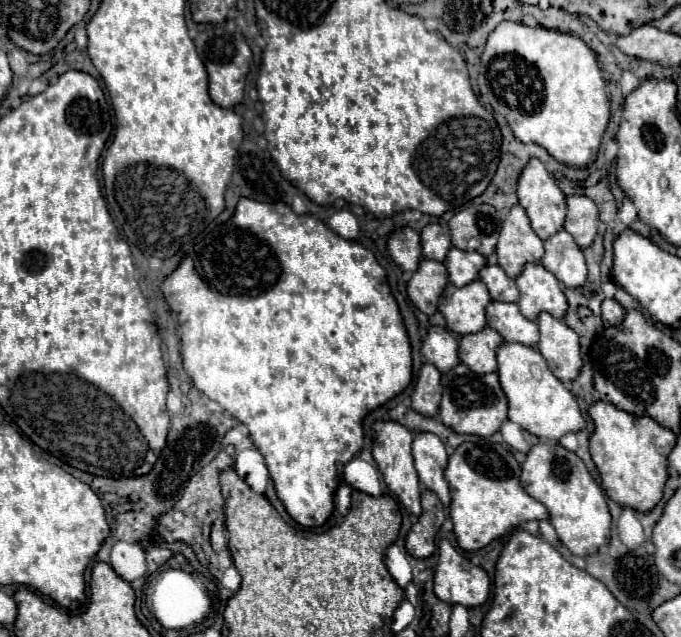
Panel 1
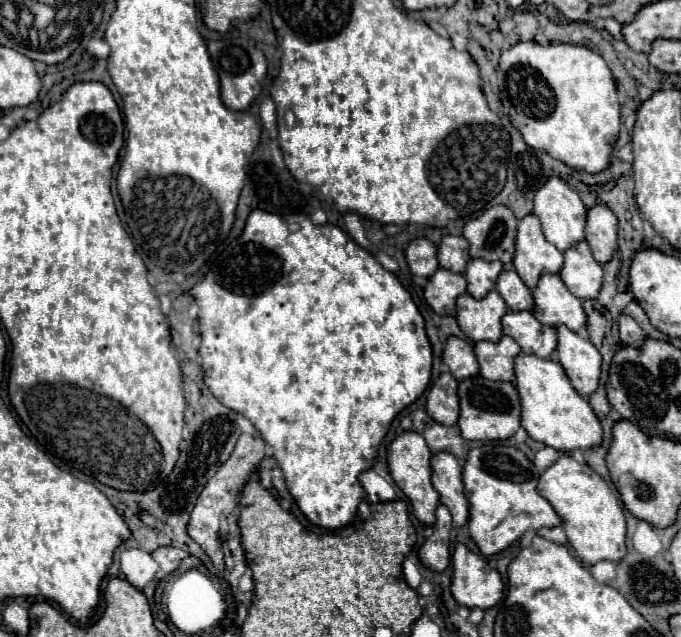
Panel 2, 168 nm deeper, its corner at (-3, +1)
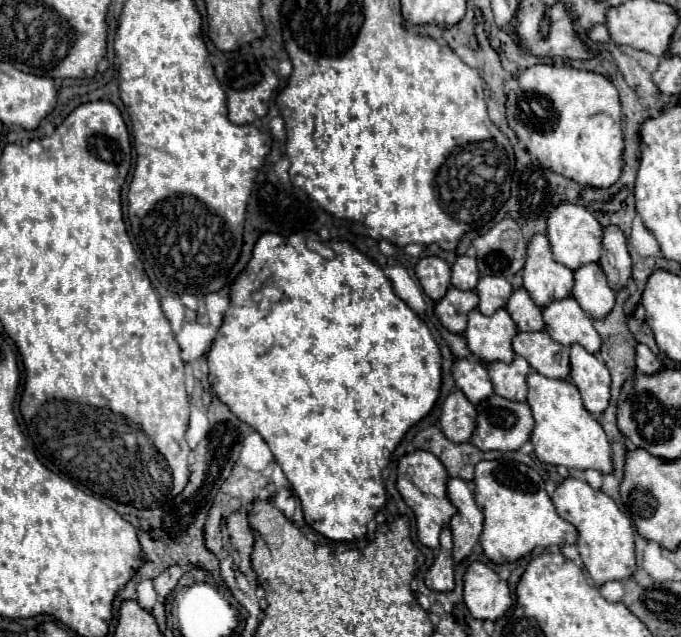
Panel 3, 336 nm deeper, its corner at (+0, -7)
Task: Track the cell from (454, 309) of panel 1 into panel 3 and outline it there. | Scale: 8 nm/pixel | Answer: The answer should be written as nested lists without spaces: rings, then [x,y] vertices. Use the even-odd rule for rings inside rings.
[[[502,308],[494,316],[484,316],[478,310],[468,314],[468,328],[464,332],[468,348],[482,358],[484,362],[506,362],[514,360],[512,338],[518,334],[518,328],[510,314]]]

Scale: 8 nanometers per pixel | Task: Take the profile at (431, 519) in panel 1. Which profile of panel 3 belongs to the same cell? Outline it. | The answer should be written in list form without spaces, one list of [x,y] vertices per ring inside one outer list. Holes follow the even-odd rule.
[[[446,528],[440,534],[440,554],[426,574],[426,586],[434,592],[454,590],[454,560],[452,560],[452,532]]]

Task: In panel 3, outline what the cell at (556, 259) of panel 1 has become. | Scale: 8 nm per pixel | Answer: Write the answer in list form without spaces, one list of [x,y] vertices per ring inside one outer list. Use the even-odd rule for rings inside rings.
[[[590,264],[578,268],[574,276],[574,300],[582,306],[588,316],[592,316],[592,320],[606,318],[616,304],[616,294],[614,290],[610,290],[604,270],[598,264]]]

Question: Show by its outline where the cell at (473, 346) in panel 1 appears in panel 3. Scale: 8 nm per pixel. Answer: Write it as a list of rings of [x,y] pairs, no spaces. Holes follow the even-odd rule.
[[[516,356],[512,364],[502,364],[502,362],[494,362],[490,364],[490,380],[494,384],[494,392],[506,400],[514,400],[514,402],[526,402],[528,398],[528,384],[526,378],[528,374],[532,374],[532,366]]]

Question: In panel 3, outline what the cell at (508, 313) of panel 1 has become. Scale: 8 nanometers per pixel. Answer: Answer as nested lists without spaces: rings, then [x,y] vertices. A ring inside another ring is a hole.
[[[518,332],[512,346],[538,374],[560,380],[570,376],[570,348],[554,342],[548,332]]]

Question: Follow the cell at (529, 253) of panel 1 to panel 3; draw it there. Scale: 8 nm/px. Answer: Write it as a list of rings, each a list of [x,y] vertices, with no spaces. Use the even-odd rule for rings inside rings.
[[[536,234],[530,240],[522,274],[526,292],[540,308],[548,306],[552,300],[564,300],[572,296],[574,272],[552,258],[550,242],[542,234]]]

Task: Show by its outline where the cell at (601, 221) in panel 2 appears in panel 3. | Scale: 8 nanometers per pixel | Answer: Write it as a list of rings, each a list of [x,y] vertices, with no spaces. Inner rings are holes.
[[[618,226],[604,228],[604,248],[602,248],[602,270],[608,276],[612,290],[624,290],[632,276],[632,258],[628,252],[626,236]]]

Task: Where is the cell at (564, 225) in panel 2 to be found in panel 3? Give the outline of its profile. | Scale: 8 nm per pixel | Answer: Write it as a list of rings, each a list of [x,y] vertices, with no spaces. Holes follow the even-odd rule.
[[[562,202],[562,206],[558,206],[554,210],[554,214],[550,214],[550,218],[548,218],[548,240],[552,246],[554,260],[558,264],[564,264],[570,270],[578,270],[584,264],[600,262],[602,232],[604,232],[604,228],[600,226],[600,222],[584,206],[578,206],[578,204]]]

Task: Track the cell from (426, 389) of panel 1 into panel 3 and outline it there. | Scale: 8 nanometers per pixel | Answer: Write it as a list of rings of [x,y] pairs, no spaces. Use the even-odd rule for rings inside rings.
[[[452,392],[444,404],[440,414],[440,426],[448,440],[462,444],[468,442],[474,426],[476,426],[476,408],[470,404],[470,400],[460,392]]]

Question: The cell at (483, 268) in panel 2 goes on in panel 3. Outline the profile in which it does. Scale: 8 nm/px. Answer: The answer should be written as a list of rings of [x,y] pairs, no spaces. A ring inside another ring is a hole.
[[[482,276],[476,294],[480,298],[478,310],[486,316],[492,316],[496,310],[506,306],[512,294],[512,284],[502,276]]]

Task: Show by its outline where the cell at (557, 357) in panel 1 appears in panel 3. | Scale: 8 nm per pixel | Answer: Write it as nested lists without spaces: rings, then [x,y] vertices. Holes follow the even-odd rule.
[[[574,344],[570,348],[570,366],[572,366],[570,378],[578,386],[586,410],[590,410],[590,414],[596,416],[604,414],[610,402],[610,382],[612,382],[606,364],[598,356]]]

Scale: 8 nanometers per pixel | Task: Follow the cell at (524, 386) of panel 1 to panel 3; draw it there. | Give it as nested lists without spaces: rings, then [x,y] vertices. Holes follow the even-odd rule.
[[[538,372],[528,376],[528,404],[534,414],[534,430],[530,442],[534,444],[534,452],[540,462],[566,466],[574,470],[598,470],[602,474],[610,474],[612,466],[612,450],[600,422],[584,408],[578,388],[568,380],[552,380]]]

